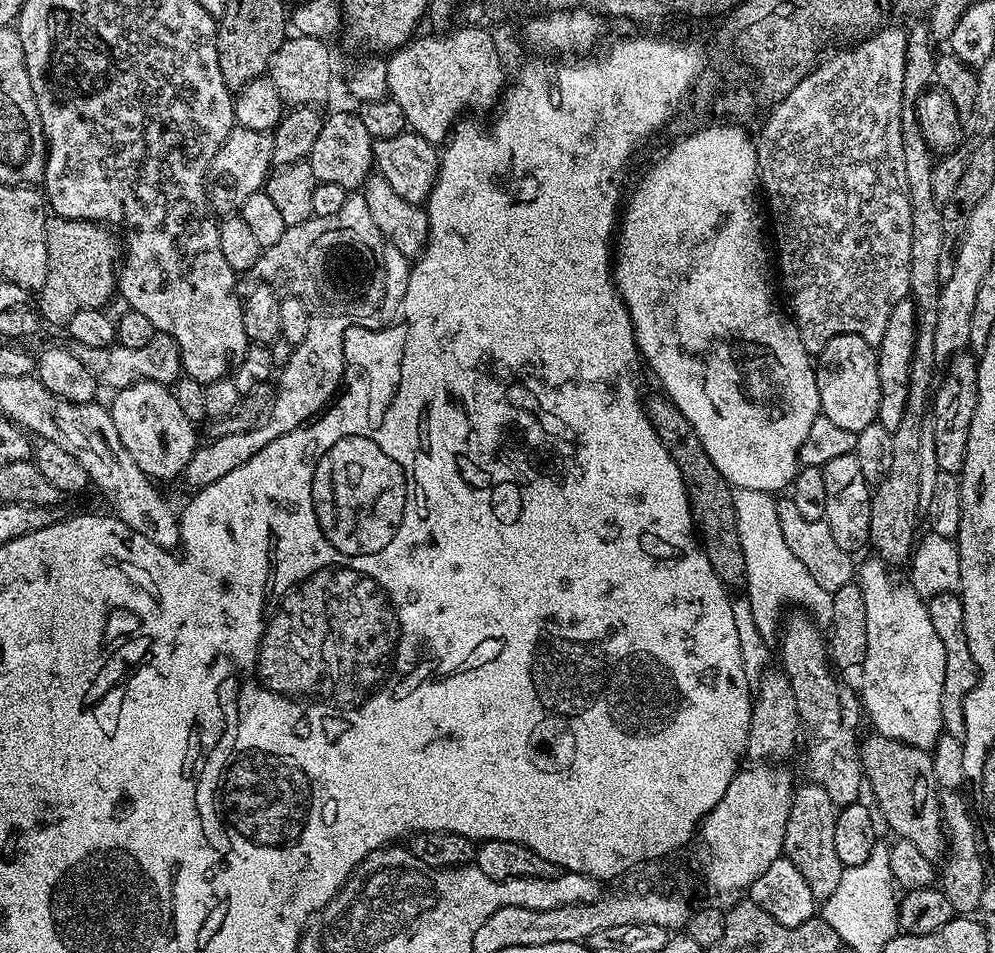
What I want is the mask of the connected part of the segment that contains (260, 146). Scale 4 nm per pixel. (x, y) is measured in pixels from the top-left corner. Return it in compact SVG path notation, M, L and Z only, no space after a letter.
M233 127L226 142L218 146L218 154L214 154L208 167L208 203L211 204L213 213L221 217L239 213L246 198L265 187L273 167L273 154L274 142L269 133Z

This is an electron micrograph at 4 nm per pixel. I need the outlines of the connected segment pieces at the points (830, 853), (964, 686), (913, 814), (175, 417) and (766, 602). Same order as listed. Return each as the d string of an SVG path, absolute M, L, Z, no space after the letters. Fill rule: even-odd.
M811 782L797 787L792 794L790 818L786 818L786 838L784 839L784 856L798 868L798 874L806 878L806 886L810 886L810 894L814 894L817 902L823 902L834 894L838 881L844 873L844 864L838 862L838 854L834 847L834 822L838 806L830 802L830 794L822 790L822 786Z
M951 592L931 597L927 601L927 606L931 625L934 626L934 632L941 639L943 649L946 651L946 669L941 699L944 732L945 735L963 741L966 730L964 700L979 680L977 664L970 653L969 643L966 642L964 607L960 602L959 595Z
M870 734L860 742L860 765L864 768L870 792L872 788L878 812L880 807L882 820L884 815L885 822L896 831L899 839L914 842L926 858L939 861L946 852L946 827L944 815L940 812L941 789L934 778L931 751L915 748L894 738Z
M143 380L121 388L116 393L110 411L118 430L118 438L122 438L122 446L130 450L134 462L142 466L147 476L156 482L172 480L175 476L176 479L183 477L186 466L198 447L197 425L186 418L186 414L182 414L175 391L169 385Z
M733 488L732 501L734 502L734 514L738 518L738 538L742 542L742 554L746 558L746 574L744 575L746 595L750 600L750 607L754 612L754 621L757 622L758 631L762 634L762 638L769 642L777 639L778 629L782 624L782 616L780 620L780 607L783 604L797 604L800 607L797 609L807 613L817 625L827 626L831 624L832 593L827 592L814 582L809 571L806 570L805 566L799 562L798 558L786 546L786 541L782 536L782 529L778 522L777 497L771 492L763 492L762 490Z

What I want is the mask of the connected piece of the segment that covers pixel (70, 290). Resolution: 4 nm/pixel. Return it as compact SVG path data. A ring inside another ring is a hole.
M53 215L46 226L46 282L40 288L38 299L40 306L38 312L43 323L60 324L66 326L78 310L87 308L104 308L107 300L117 295L118 292L118 265L122 260L122 240L116 236L111 227L105 226L94 220L71 220Z

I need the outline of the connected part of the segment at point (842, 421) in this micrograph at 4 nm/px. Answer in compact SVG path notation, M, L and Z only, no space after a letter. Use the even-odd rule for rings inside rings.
M838 334L818 354L814 364L820 411L830 422L842 430L857 433L877 423L878 414L878 362L876 348L858 334Z

